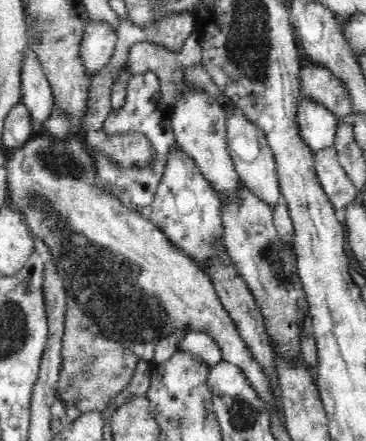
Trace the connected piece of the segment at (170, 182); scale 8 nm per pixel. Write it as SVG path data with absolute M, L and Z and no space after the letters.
M179 146L169 151L163 176L161 182L157 185L150 221L167 235L171 243L179 247L185 255L189 255L201 268L204 268L207 261L218 255L216 244L219 241L223 241L224 230L221 218L221 199L217 196L213 185L203 176L193 158Z

